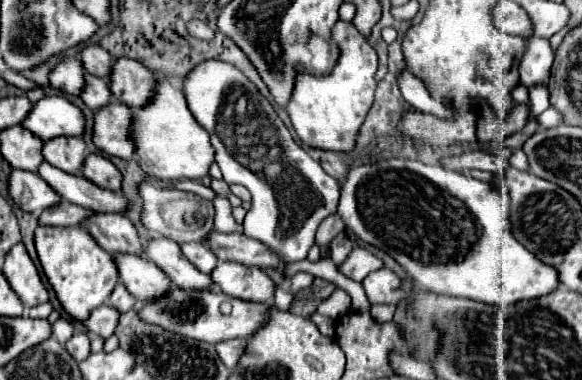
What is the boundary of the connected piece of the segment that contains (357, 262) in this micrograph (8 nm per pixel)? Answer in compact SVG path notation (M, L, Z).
M352 238L352 240L354 240L354 248L348 254L348 258L338 266L338 272L354 282L362 282L370 272L384 268L384 262L380 258L376 258L372 252L368 252L364 246L360 246L356 242L356 238Z

